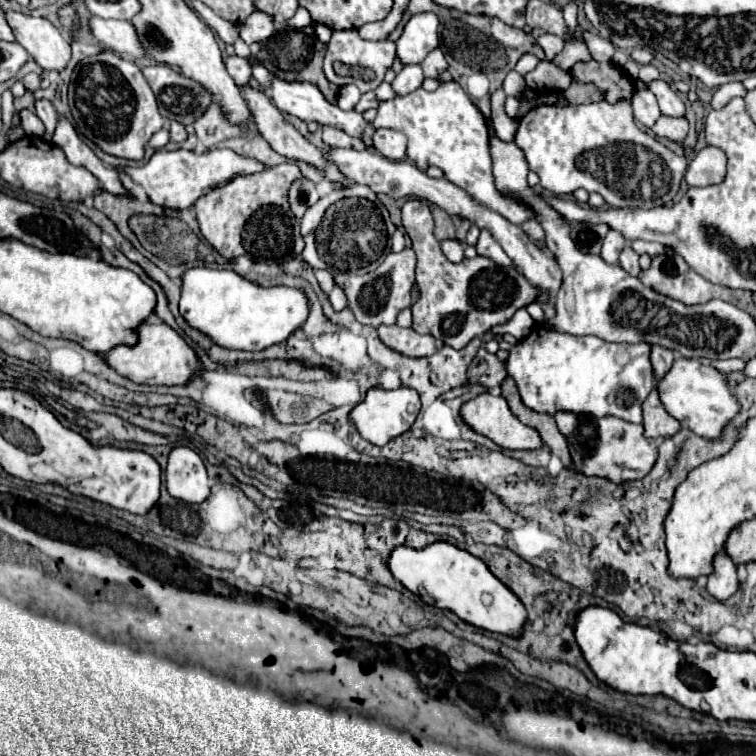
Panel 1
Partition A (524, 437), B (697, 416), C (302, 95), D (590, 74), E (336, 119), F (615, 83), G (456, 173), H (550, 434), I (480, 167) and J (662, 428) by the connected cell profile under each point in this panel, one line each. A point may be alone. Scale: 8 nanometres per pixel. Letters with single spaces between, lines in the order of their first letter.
A
B
C E
D F
G I
H
J

